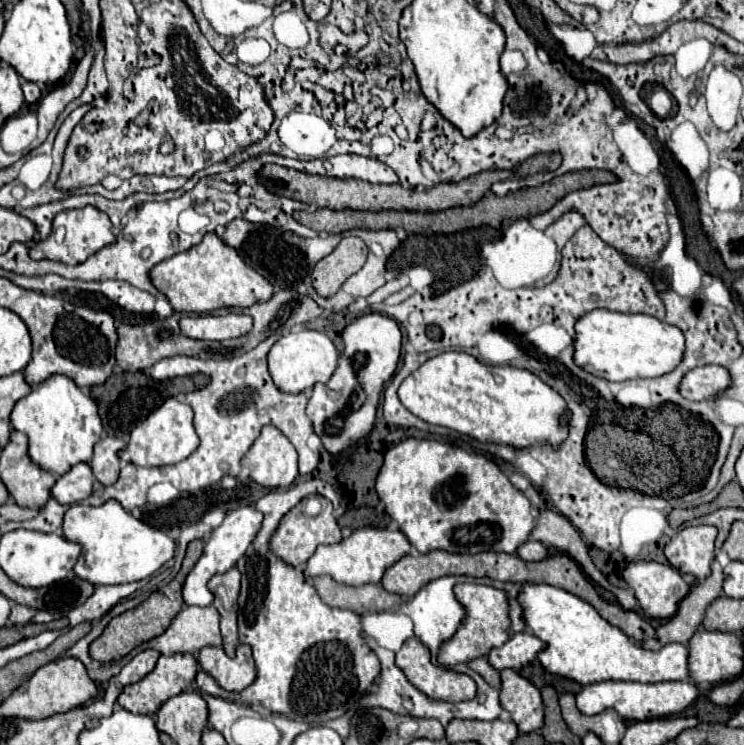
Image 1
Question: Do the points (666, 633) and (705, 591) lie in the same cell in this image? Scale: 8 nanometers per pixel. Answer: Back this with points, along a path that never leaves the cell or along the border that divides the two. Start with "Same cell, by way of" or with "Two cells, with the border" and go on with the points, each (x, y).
Same cell, by way of (684, 613)

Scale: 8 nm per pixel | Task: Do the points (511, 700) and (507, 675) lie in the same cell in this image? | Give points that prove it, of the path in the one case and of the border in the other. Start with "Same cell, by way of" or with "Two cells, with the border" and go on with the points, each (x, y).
Same cell, by way of (511, 686)

